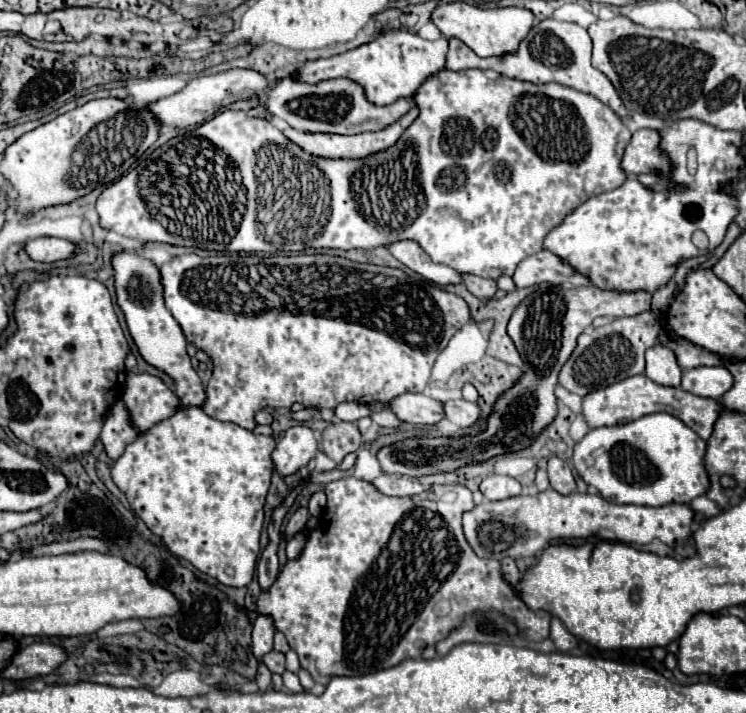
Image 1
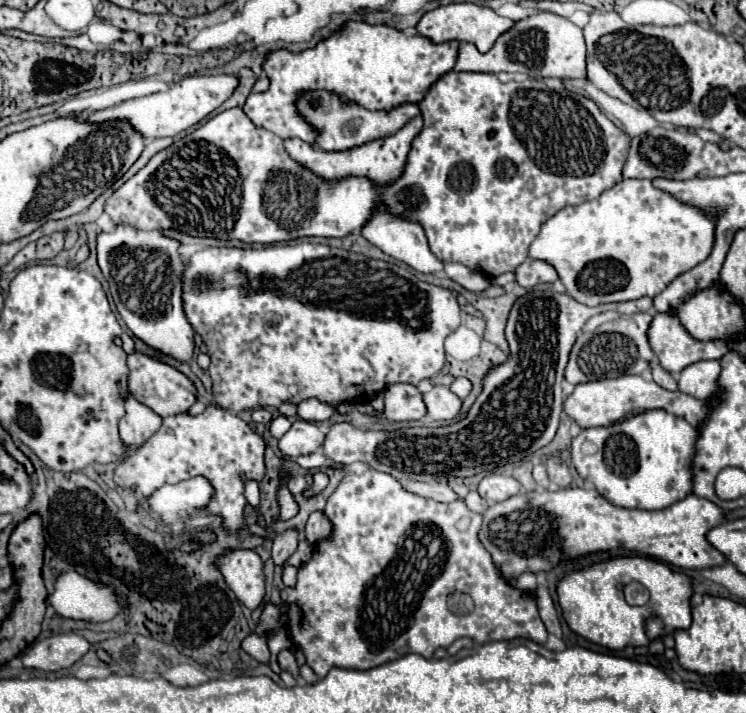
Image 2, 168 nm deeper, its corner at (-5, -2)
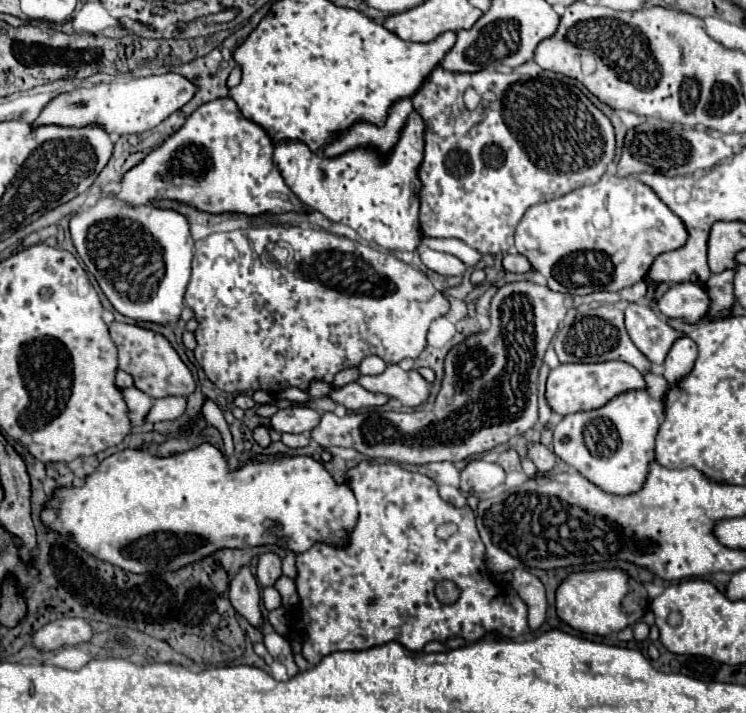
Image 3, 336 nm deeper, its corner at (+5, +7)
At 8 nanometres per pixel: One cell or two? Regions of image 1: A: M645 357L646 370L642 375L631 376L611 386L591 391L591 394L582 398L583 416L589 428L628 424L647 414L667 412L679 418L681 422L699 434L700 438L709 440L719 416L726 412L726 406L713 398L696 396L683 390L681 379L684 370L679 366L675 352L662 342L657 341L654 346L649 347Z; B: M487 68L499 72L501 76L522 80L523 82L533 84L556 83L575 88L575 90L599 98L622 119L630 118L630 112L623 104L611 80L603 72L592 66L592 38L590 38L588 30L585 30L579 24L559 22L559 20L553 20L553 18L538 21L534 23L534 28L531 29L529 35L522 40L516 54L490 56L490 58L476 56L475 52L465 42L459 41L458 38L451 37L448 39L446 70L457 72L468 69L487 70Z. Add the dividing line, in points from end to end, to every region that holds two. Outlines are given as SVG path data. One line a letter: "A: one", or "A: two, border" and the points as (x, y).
A: two, border (643, 373), (660, 385), (680, 387)
B: one

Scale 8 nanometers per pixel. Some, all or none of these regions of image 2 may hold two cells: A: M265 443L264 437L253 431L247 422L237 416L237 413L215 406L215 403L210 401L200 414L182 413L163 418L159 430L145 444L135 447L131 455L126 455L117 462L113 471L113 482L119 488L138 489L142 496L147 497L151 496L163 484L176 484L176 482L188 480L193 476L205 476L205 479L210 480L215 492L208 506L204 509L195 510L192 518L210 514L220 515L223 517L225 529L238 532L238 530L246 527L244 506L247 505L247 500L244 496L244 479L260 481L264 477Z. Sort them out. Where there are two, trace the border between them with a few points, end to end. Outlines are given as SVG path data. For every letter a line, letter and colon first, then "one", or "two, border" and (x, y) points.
A: one

